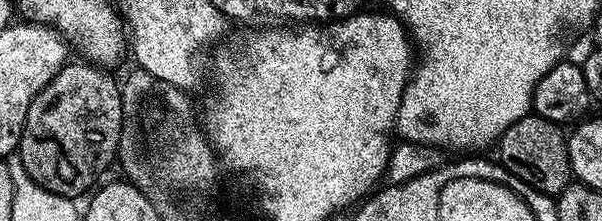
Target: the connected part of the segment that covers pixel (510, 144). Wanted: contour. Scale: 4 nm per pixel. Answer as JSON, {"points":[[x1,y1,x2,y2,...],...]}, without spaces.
{"points":[[528,115,517,119,513,127,509,127,499,136,497,148,499,148,498,164,508,169,517,179,529,183,542,193,558,195,572,184,573,174,569,163,569,151,567,150,567,137,562,133,560,126,554,121,544,117]]}

